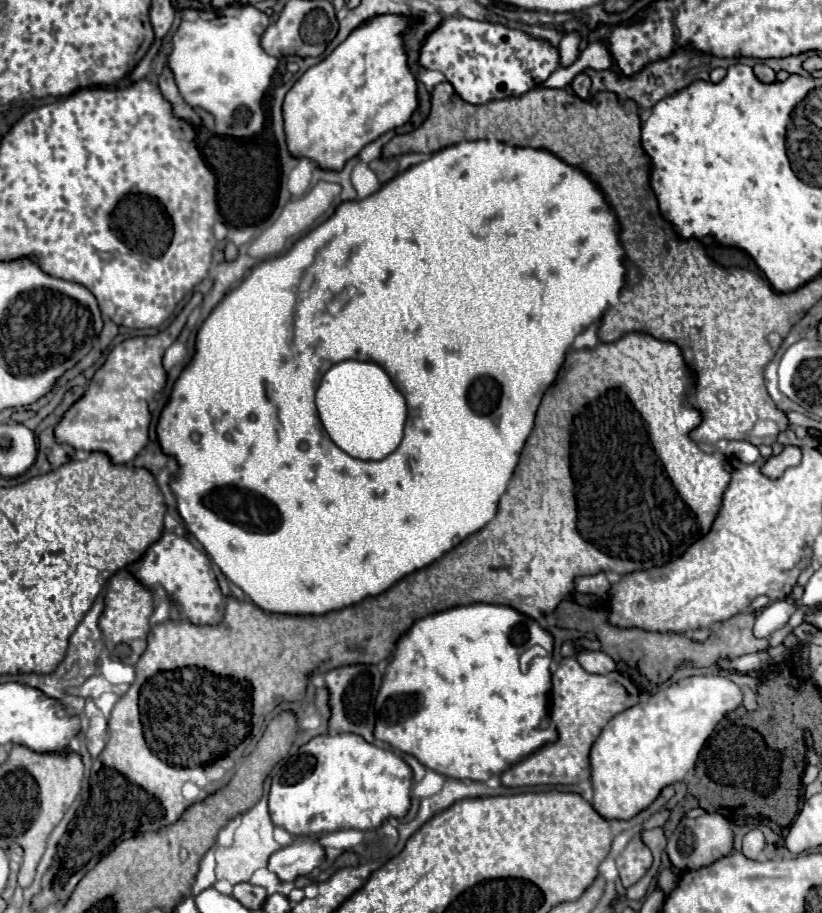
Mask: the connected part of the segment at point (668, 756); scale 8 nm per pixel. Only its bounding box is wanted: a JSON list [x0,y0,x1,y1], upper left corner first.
[590,674,742,820]

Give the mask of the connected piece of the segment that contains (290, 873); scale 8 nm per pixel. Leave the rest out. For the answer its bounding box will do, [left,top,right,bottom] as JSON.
[268,838,326,882]

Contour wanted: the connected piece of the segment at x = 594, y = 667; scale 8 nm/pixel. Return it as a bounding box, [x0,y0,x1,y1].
[576,650,616,674]

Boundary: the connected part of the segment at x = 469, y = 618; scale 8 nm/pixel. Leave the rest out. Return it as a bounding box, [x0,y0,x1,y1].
[374,606,558,782]

